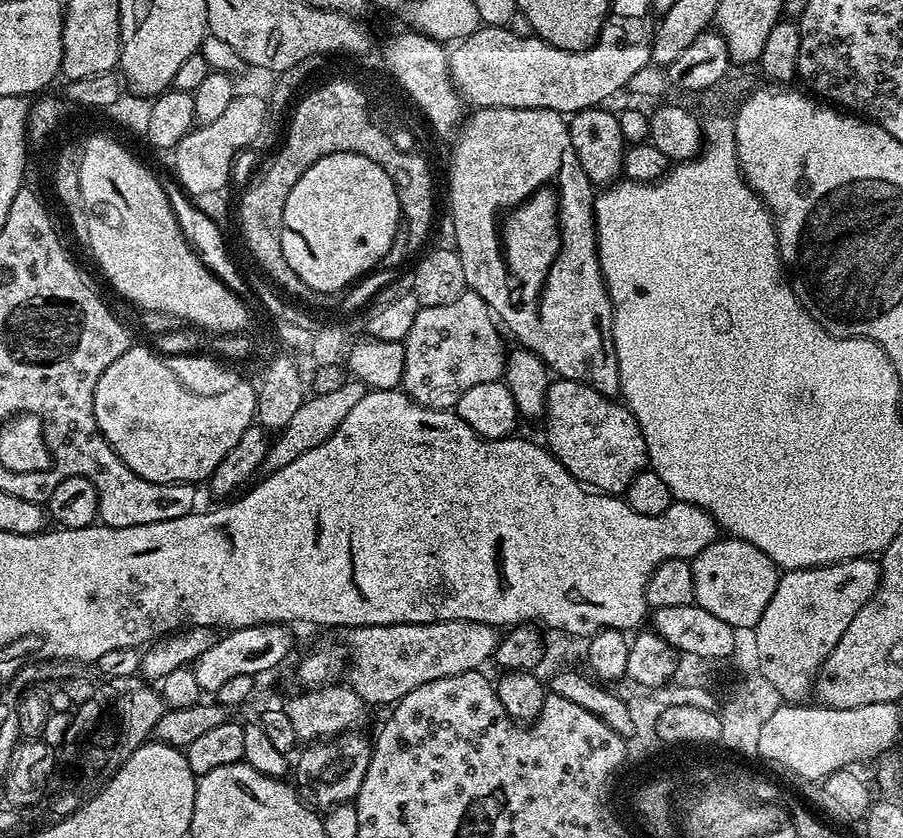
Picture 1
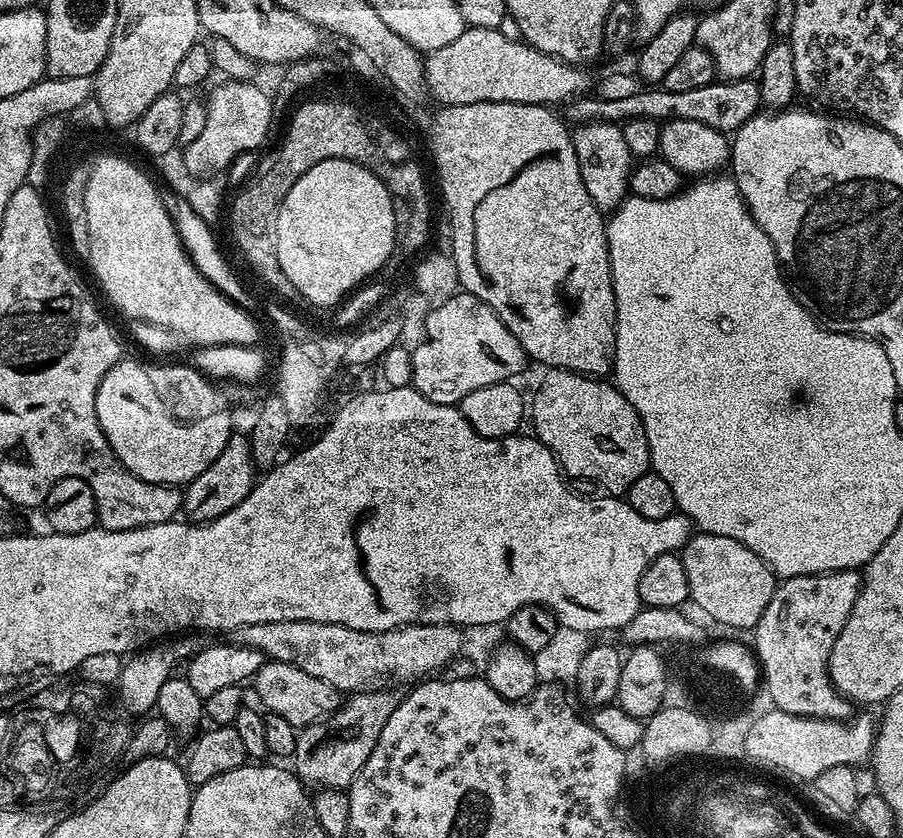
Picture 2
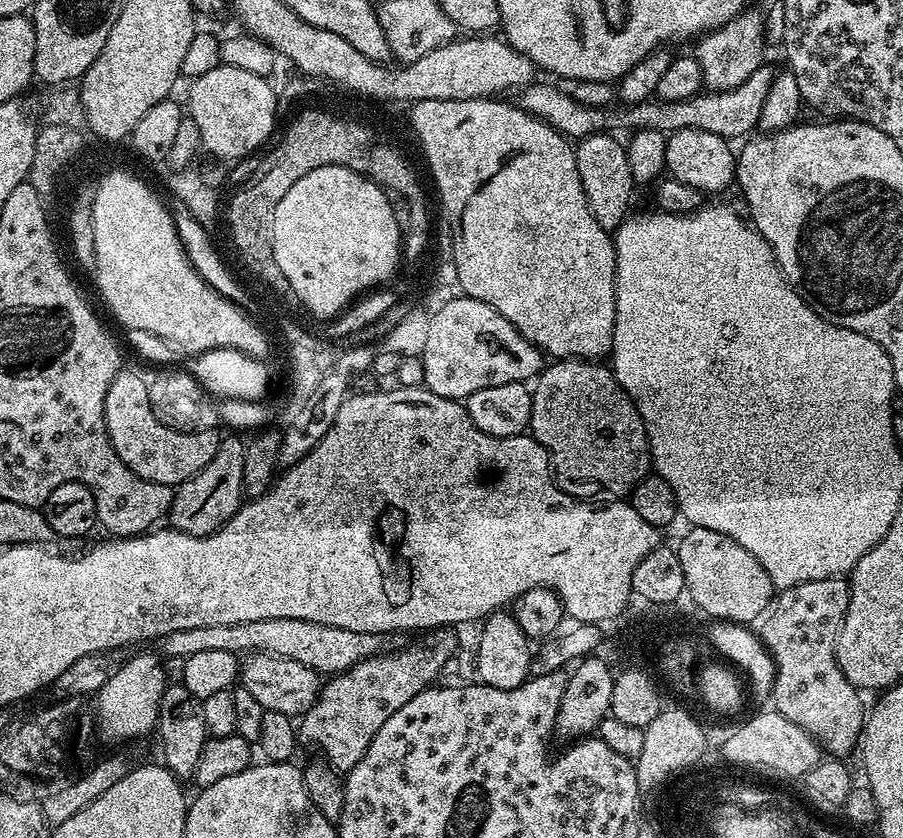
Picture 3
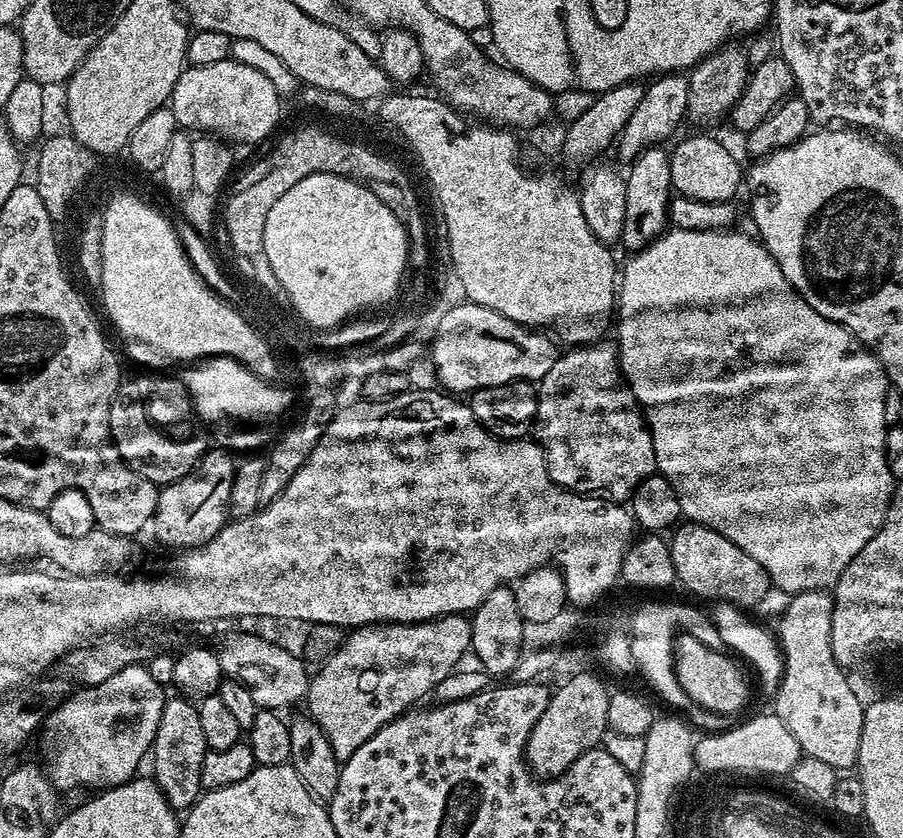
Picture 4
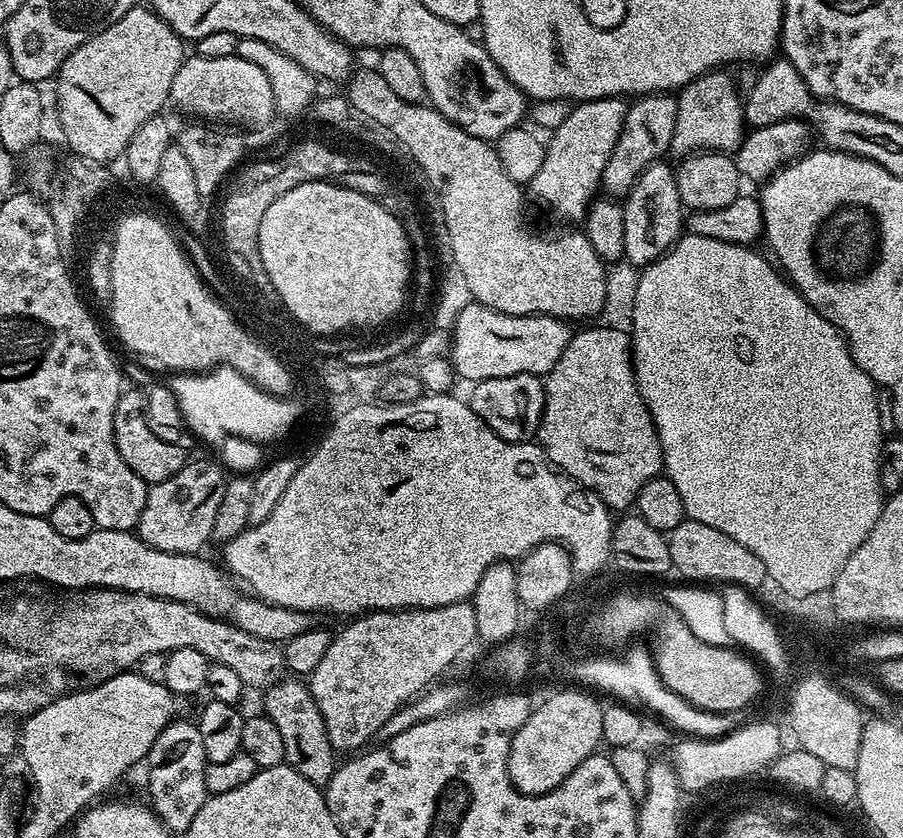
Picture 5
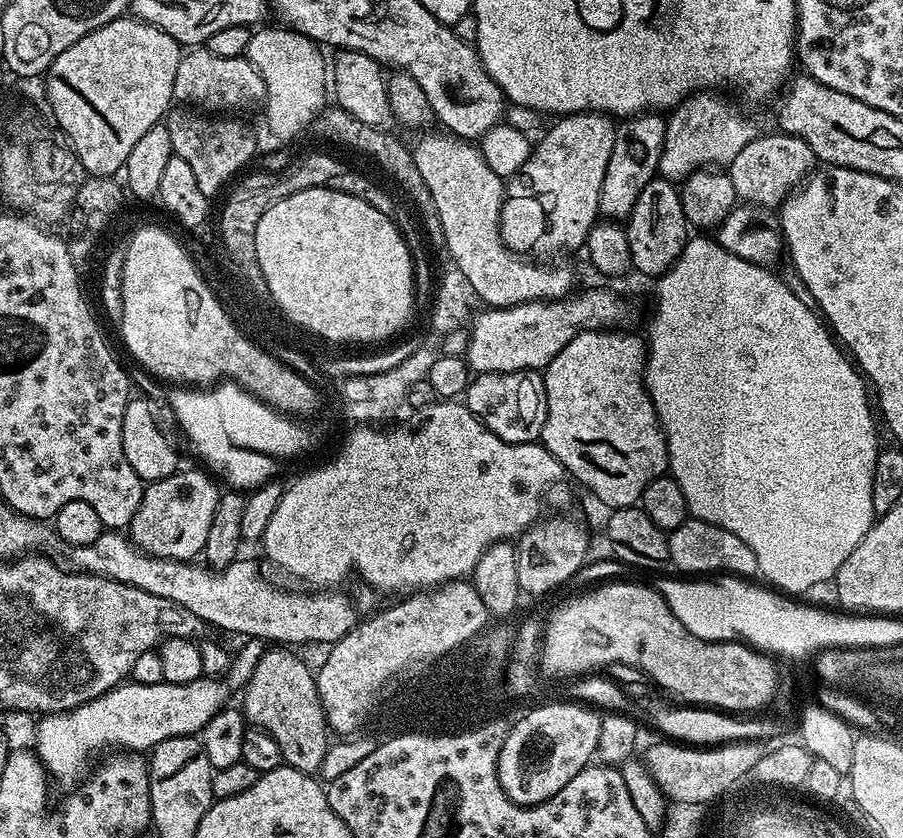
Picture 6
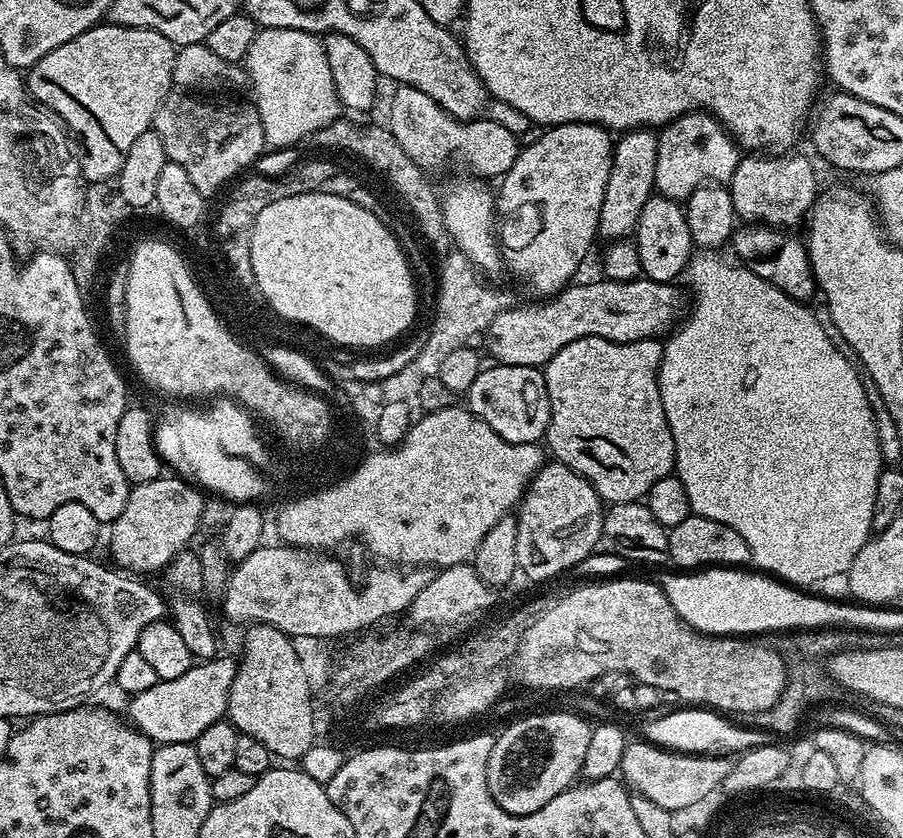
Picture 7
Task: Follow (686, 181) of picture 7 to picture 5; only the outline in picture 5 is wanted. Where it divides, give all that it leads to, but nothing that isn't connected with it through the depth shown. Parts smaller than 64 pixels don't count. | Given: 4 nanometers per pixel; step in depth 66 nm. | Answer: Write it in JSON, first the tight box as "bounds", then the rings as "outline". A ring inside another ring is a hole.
{"bounds":[671,71,746,158],"outline":[[[727,71],[707,72],[679,89],[678,118],[674,122],[674,138],[671,155],[683,158],[697,152],[735,153],[746,135],[744,106],[741,93],[736,93],[736,84],[727,76]]]}

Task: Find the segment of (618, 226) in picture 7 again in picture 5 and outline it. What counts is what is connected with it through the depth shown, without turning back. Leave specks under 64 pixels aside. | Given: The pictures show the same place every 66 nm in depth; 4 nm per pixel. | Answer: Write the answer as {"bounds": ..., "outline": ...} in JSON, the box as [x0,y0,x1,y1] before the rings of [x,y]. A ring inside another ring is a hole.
{"bounds":[600,92,677,197],"outline":[[[653,92],[650,96],[641,96],[629,103],[626,122],[622,122],[618,142],[614,142],[610,162],[606,162],[606,170],[602,170],[600,179],[603,191],[608,191],[605,193],[609,197],[627,197],[634,182],[638,182],[642,170],[646,170],[651,164],[663,161],[669,155],[674,138],[674,122],[677,118],[676,96],[666,92]]]}

